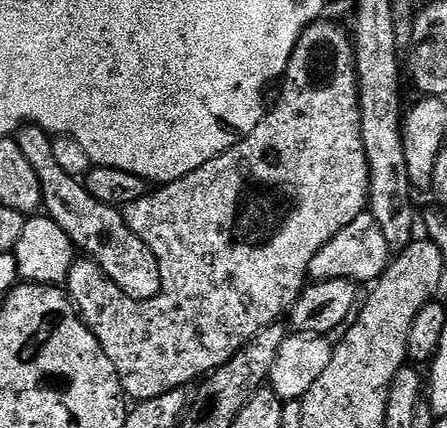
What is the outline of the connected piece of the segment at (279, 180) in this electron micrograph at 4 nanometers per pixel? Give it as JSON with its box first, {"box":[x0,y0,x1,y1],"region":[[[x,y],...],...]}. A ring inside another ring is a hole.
{"box":[67,20,369,402],"region":[[[318,20],[312,22],[297,41],[295,52],[291,54],[291,60],[287,64],[283,81],[280,83],[281,95],[277,98],[277,107],[270,109],[261,122],[240,142],[227,152],[207,160],[195,172],[183,176],[174,182],[166,182],[160,188],[144,194],[133,206],[124,207],[123,213],[131,232],[151,248],[155,260],[159,264],[161,273],[161,292],[153,298],[140,302],[120,292],[113,294],[89,294],[93,290],[93,274],[95,266],[92,261],[74,261],[67,279],[67,293],[73,299],[78,314],[85,321],[85,327],[99,340],[103,352],[107,352],[107,360],[115,364],[115,372],[121,381],[121,389],[130,399],[137,402],[146,402],[155,396],[169,394],[180,386],[189,386],[198,380],[219,369],[227,360],[237,355],[248,342],[263,328],[267,328],[273,322],[281,322],[297,302],[297,297],[307,285],[309,278],[309,265],[315,254],[332,237],[335,237],[341,229],[346,228],[361,213],[367,210],[369,204],[369,161],[363,148],[363,136],[361,135],[361,87],[357,82],[357,51],[354,39],[341,26],[333,22]]]}

